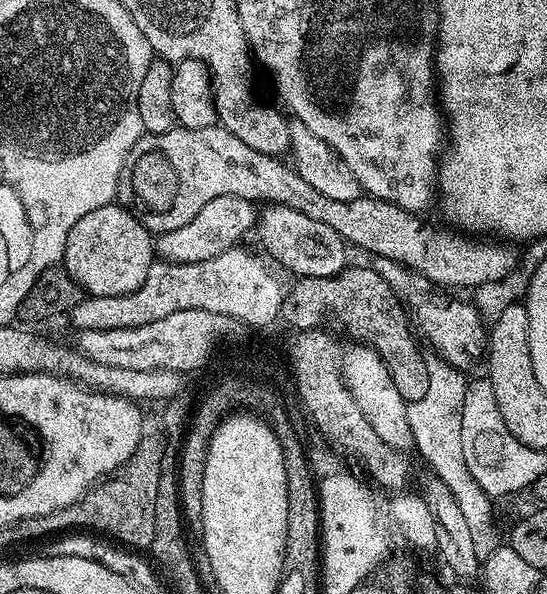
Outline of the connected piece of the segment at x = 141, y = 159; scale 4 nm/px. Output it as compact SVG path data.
M219 124L211 126L210 128L198 128L197 130L191 130L182 125L177 125L175 130L170 132L162 132L161 134L141 134L140 138L134 144L134 148L129 152L126 164L122 168L120 173L120 179L118 180L118 188L116 189L115 201L119 205L123 206L125 210L130 211L133 216L138 219L140 223L152 231L153 235L159 236L170 232L174 228L182 228L182 224L190 224L190 220L194 220L194 216L198 216L198 211L206 204L210 204L210 200L215 200L217 196L238 196L239 198L245 198L251 202L257 203L260 198L265 198L263 201L268 204L275 204L278 206L285 206L286 208L294 208L294 212L302 212L306 216L310 216L310 220L322 220L322 224L330 224L330 228L334 228L334 232L338 232L338 236L344 238L345 243L351 244L352 242L356 246L361 246L368 254L377 254L380 258L389 258L392 262L397 262L397 267L403 268L405 271L411 272L424 282L433 282L436 286L469 286L469 288L475 288L482 284L487 284L491 281L501 280L516 266L518 259L518 250L512 246L513 243L508 240L493 240L488 236L473 236L468 232L457 232L452 228L444 228L448 230L439 230L436 226L427 226L424 222L419 222L417 215L411 210L403 210L398 208L394 204L384 202L380 198L373 198L371 196L361 196L352 202L342 202L338 200L330 200L328 196L322 196L322 192L317 192L313 186L306 184L306 180L302 180L302 176L291 165L286 166L277 155L263 154L262 152L254 152L254 148L247 147L246 144L242 144L242 140L238 140L238 136L234 136L229 132L225 126Z

